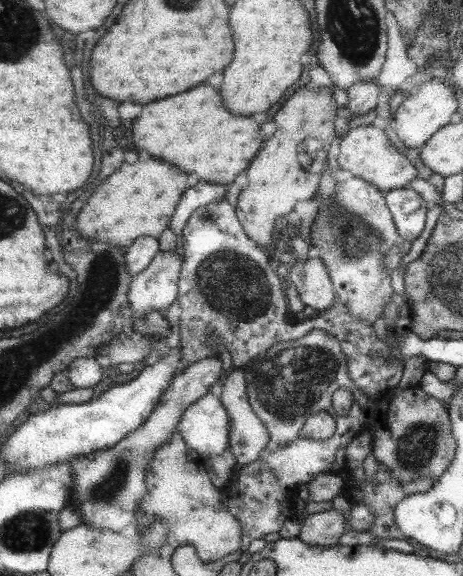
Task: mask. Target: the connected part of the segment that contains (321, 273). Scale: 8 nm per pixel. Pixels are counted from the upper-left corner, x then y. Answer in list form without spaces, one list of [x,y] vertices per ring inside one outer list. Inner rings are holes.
[[[314,253],[304,262],[294,263],[289,269],[288,284],[292,284],[302,304],[325,311],[334,302],[335,289],[327,267]]]

